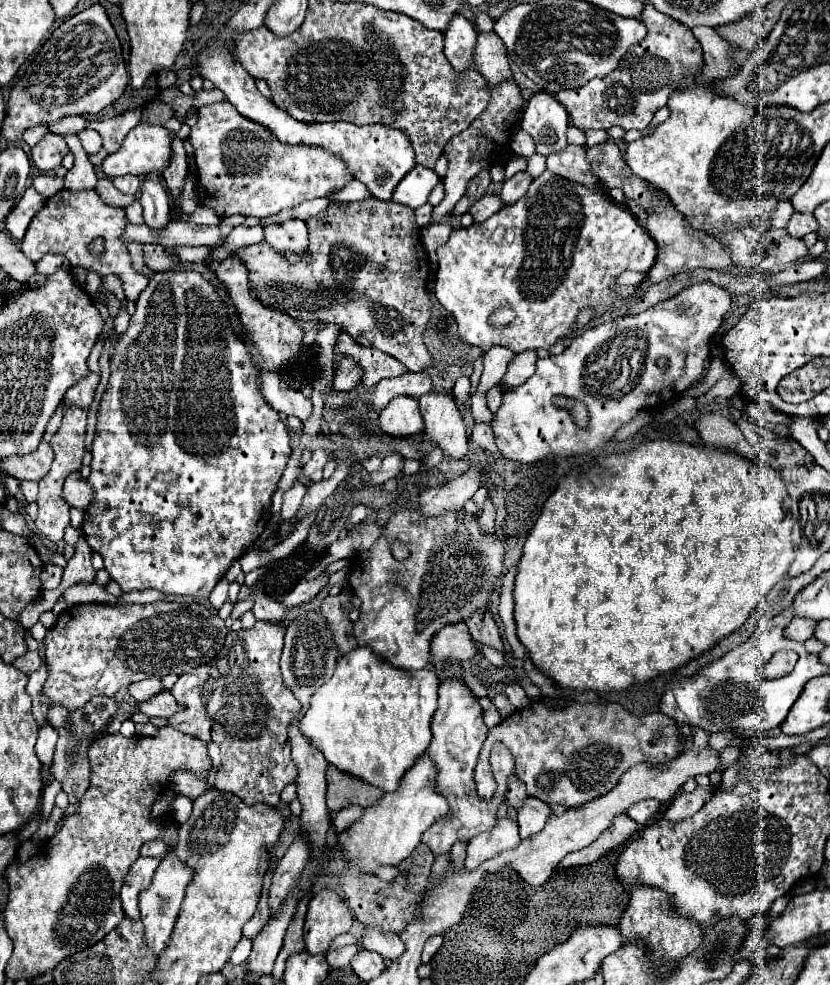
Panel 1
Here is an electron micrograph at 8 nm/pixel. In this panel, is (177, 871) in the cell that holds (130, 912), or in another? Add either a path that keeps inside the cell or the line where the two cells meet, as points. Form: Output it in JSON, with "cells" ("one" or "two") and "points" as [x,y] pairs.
{"cells":"two","points":[[140,920],[139,896],[145,890],[147,890],[147,888],[150,888],[153,876],[155,875],[157,868],[160,867],[161,862],[173,850]]}

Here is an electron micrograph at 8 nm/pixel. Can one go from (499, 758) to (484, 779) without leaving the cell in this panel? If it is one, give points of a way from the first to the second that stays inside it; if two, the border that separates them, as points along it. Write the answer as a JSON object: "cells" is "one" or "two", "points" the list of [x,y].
{"cells":"two","points":[[493,797],[497,789],[497,782],[491,770],[490,754],[496,743],[504,744],[511,751],[511,754],[514,756],[516,762],[516,769]]}

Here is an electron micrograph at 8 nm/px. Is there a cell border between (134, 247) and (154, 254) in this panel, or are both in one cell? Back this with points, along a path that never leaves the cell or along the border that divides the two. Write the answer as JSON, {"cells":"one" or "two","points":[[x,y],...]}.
{"cells":"two","points":[[144,245],[144,265],[148,269],[150,269],[152,273]]}

